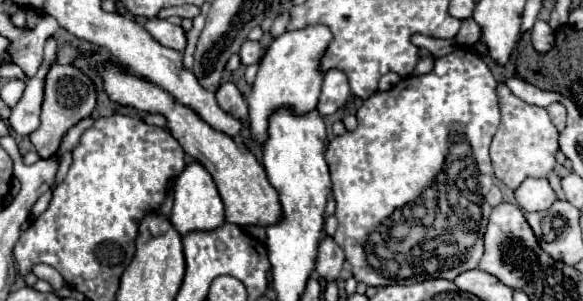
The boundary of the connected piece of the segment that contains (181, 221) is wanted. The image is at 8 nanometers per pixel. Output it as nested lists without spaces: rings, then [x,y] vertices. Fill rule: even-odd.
[[[191,162],[177,176],[175,204],[173,204],[173,212],[171,212],[171,222],[179,230],[179,234],[183,234],[183,236],[187,232],[193,232],[193,230],[213,230],[213,228],[219,228],[225,222],[221,196],[217,192],[213,176],[207,172],[207,168],[203,164]]]

